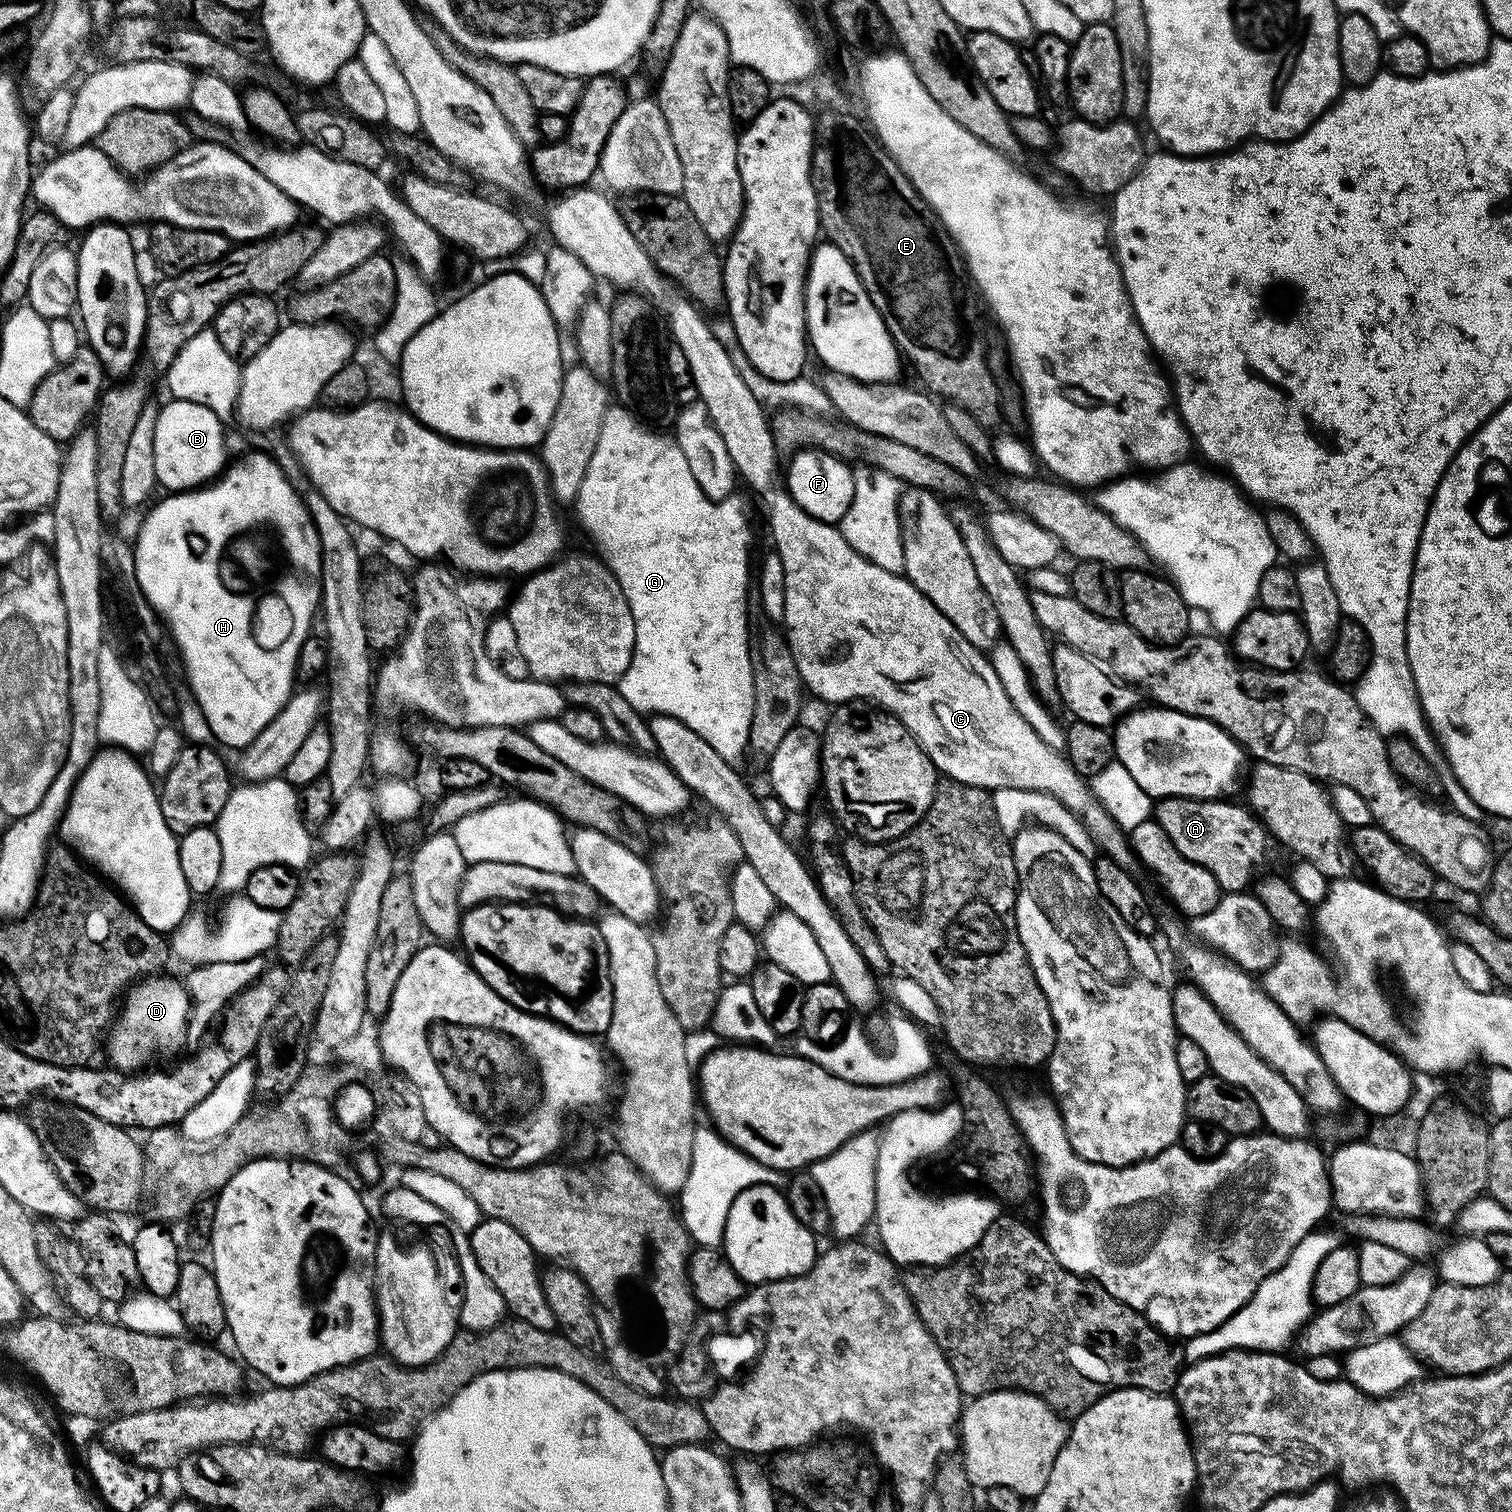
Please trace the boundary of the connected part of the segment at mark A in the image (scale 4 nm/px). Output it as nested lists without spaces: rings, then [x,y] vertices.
[[[1166,796],[1154,808],[1154,818],[1158,826],[1166,830],[1166,835],[1170,837],[1170,842],[1174,842],[1178,854],[1210,870],[1210,874],[1214,874],[1218,882],[1221,893],[1224,894],[1243,892],[1257,879],[1261,871],[1259,868],[1268,860],[1268,844],[1270,845],[1270,837],[1263,819],[1243,803],[1231,804],[1230,801],[1228,798],[1193,800],[1190,796]]]

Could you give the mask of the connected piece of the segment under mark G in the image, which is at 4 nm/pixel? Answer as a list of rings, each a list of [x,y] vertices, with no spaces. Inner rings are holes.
[[[616,406],[609,407],[608,416],[604,420],[602,426],[602,434],[598,438],[598,446],[594,458],[590,458],[590,466],[586,470],[586,478],[582,482],[582,490],[578,497],[578,505],[580,504],[580,520],[584,523],[586,531],[592,535],[592,540],[605,552],[602,560],[608,565],[610,571],[617,576],[618,582],[621,583],[621,588],[625,592],[633,612],[634,618],[634,634],[636,635],[636,648],[633,651],[633,660],[629,669],[619,680],[618,687],[622,698],[626,698],[626,702],[630,702],[630,706],[634,706],[642,714],[659,714],[668,717],[669,720],[677,720],[686,726],[690,726],[690,730],[694,730],[694,734],[702,734],[702,738],[706,738],[706,742],[710,742],[710,746],[714,746],[714,750],[718,750],[718,754],[722,754],[722,758],[726,758],[729,762],[736,762],[736,759],[743,754],[744,748],[749,747],[750,737],[752,734],[752,715],[755,710],[756,698],[754,696],[754,674],[752,673],[752,649],[750,647],[750,627],[748,628],[748,579],[753,579],[754,570],[752,574],[752,524],[748,521],[748,508],[739,500],[739,495],[733,494],[727,496],[725,500],[719,502],[706,498],[706,494],[702,494],[702,486],[698,486],[698,482],[694,482],[694,474],[690,474],[690,465],[686,463],[686,454],[682,454],[680,447],[676,445],[675,439],[666,437],[667,435],[661,434],[659,431],[653,430],[651,427],[645,426],[643,423],[635,424],[622,409]]]

